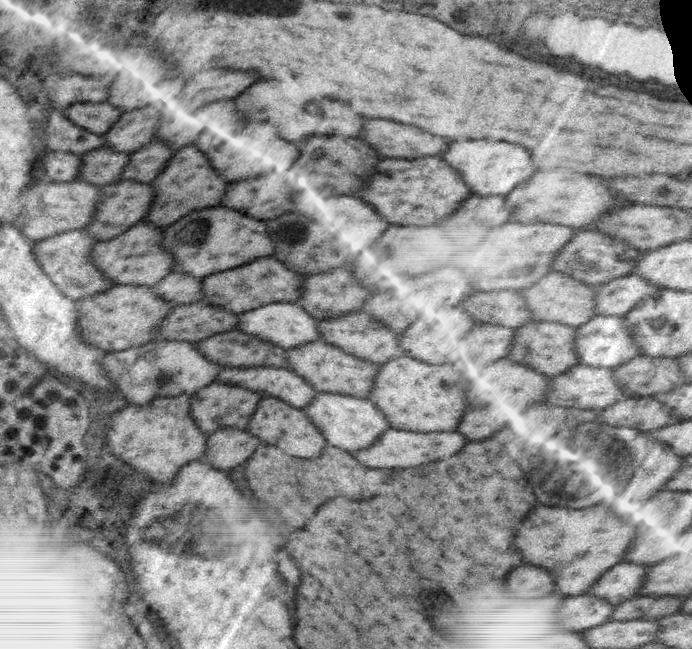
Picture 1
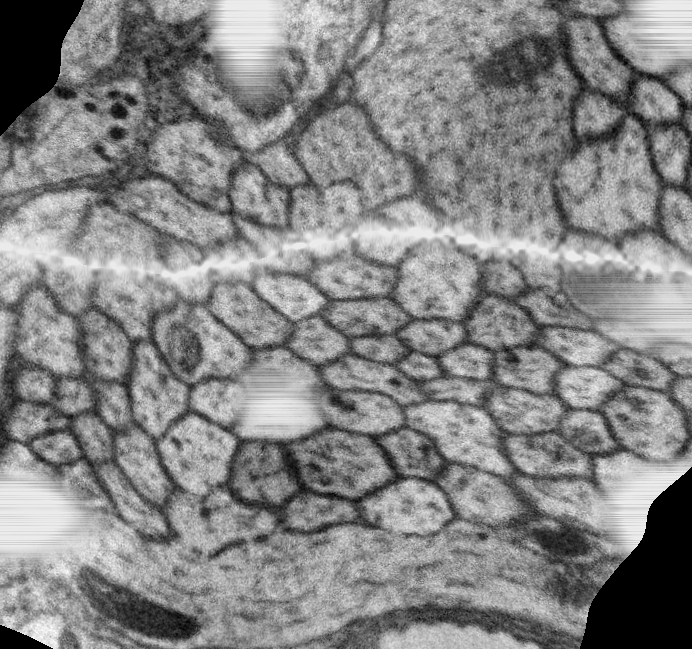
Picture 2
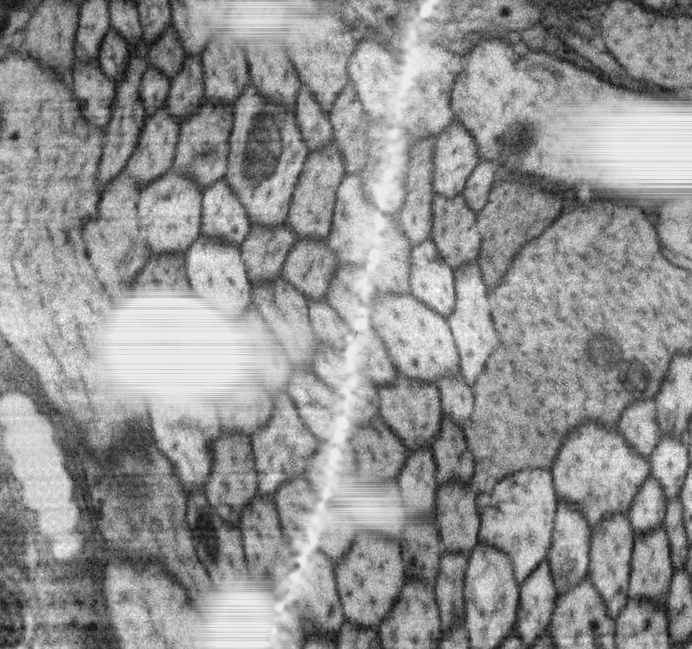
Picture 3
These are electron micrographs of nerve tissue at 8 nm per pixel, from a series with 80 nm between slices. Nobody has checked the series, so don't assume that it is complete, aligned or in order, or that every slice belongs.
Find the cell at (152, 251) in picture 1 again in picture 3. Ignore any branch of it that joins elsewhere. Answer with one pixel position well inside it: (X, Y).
(272, 72)

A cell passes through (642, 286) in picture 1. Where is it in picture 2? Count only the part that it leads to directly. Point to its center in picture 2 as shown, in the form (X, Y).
(587, 427)

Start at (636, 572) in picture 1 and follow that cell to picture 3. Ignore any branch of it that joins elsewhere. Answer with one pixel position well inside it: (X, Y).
(647, 513)

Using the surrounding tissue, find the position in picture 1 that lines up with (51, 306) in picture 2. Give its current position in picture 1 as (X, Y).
(38, 229)

